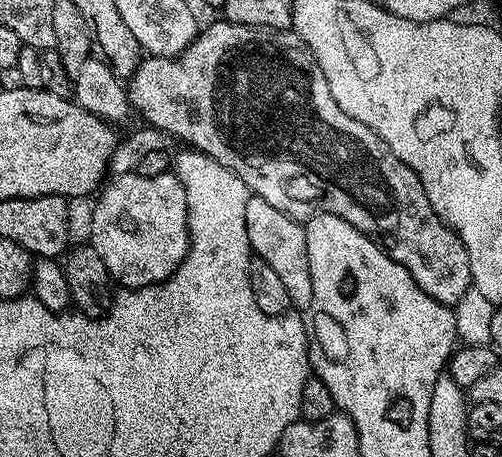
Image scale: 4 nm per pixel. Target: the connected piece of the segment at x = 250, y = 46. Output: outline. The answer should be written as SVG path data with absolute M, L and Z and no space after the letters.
M218 20L218 22L211 23L206 30L204 27L198 33L197 39L181 54L176 54L173 58L146 57L139 63L132 78L128 79L127 89L130 107L136 113L137 110L141 113L142 119L140 121L142 123L173 135L174 138L194 150L204 150L219 164L223 164L223 168L235 172L239 176L239 180L243 180L245 187L256 197L267 200L267 204L275 204L275 208L279 208L292 218L308 220L317 214L334 214L347 220L347 224L351 224L359 232L369 235L396 262L403 264L403 268L407 268L407 272L411 272L415 284L419 284L419 288L423 288L423 292L427 292L427 296L439 300L444 306L455 307L457 302L463 298L463 294L472 287L471 260L467 256L467 248L463 244L463 240L459 240L457 233L439 217L435 208L431 208L431 200L427 200L427 192L423 188L419 176L415 176L415 172L411 168L407 168L407 164L403 160L399 160L399 156L395 156L395 152L391 152L386 139L371 132L371 128L367 128L367 124L359 124L359 120L355 120L355 116L347 116L347 112L343 112L343 108L339 108L339 104L335 104L335 96L331 96L331 88L327 88L327 76L323 76L323 68L319 68L319 64L314 60L307 43L292 29L268 30L266 26L236 26L233 22Z

